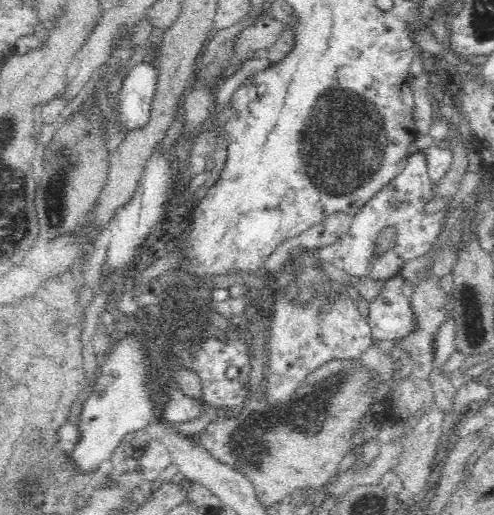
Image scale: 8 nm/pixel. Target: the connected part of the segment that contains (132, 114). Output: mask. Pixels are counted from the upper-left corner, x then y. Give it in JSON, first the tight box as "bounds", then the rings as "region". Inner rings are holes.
{"bounds":[117,60,159,133],"region":[[[147,60],[133,66],[125,76],[117,110],[126,133],[148,124],[158,77],[159,71],[154,69],[152,61]]]}

